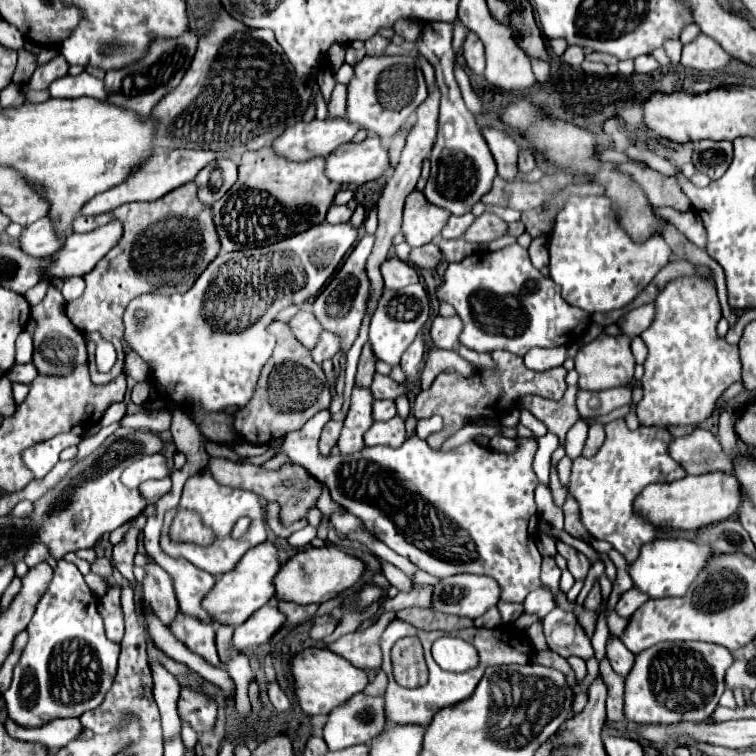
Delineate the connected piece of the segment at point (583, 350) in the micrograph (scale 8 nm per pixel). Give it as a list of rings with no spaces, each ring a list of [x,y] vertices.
[[[601,334],[593,342],[581,346],[577,356],[573,358],[575,370],[579,372],[579,388],[605,390],[605,388],[613,388],[613,386],[627,386],[633,380],[633,368],[635,368],[635,358],[631,354],[629,344],[631,344],[631,338],[625,334],[621,334],[621,336]]]

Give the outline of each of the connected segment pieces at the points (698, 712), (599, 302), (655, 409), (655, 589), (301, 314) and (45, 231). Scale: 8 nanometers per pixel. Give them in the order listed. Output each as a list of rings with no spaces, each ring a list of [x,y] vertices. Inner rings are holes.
[[[659,642],[639,652],[625,680],[625,718],[637,724],[673,724],[681,720],[707,720],[725,688],[725,672],[733,654],[709,642]]]
[[[603,196],[569,198],[565,208],[555,216],[549,234],[549,274],[561,288],[567,304],[587,312],[609,312],[629,304],[669,262],[671,248],[663,236],[635,244],[617,224],[613,206]]]
[[[697,266],[697,274],[691,278],[679,278],[665,286],[665,290],[655,298],[655,320],[641,334],[649,348],[643,374],[643,398],[637,404],[637,416],[643,426],[699,426],[711,416],[719,396],[735,382],[741,380],[739,348],[717,336],[717,322],[721,320],[721,306],[717,300],[717,290],[713,276],[707,268]]]
[[[659,538],[641,548],[635,564],[627,566],[627,572],[633,580],[633,586],[649,598],[683,596],[695,576],[703,570],[711,554],[713,550],[709,546],[701,546],[687,538]]]
[[[299,310],[287,324],[289,324],[293,336],[295,336],[305,348],[313,348],[313,346],[317,344],[317,338],[319,338],[319,334],[321,334],[321,324],[319,324],[317,318],[313,316],[313,312],[309,312],[309,310]]]
[[[41,218],[33,222],[29,228],[23,228],[19,236],[19,248],[29,256],[39,256],[39,258],[57,252],[57,248],[61,248],[61,242],[57,240],[51,220]]]

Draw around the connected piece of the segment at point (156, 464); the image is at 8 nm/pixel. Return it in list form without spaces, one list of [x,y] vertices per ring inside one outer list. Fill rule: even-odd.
[[[149,454],[143,456],[141,460],[133,462],[123,474],[121,482],[129,488],[137,488],[141,482],[151,480],[151,478],[167,478],[171,470],[167,468],[167,460],[163,454]]]

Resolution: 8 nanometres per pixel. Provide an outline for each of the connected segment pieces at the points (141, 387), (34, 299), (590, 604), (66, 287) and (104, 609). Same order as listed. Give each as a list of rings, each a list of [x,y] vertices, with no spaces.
[[[148,381],[137,383],[131,391],[131,401],[136,405],[142,405],[150,397],[150,384]]]
[[[43,281],[36,286],[30,288],[24,295],[30,306],[35,306],[43,300],[47,292],[48,282]]]
[[[595,580],[595,584],[593,584],[589,596],[585,598],[585,608],[587,608],[587,610],[593,610],[593,612],[597,612],[597,610],[601,608],[601,590],[599,590],[597,580]]]
[[[69,278],[69,280],[65,280],[65,284],[61,288],[65,302],[71,302],[71,300],[79,298],[83,294],[83,288],[85,288],[83,278]]]
[[[111,586],[109,592],[99,600],[99,614],[103,616],[107,638],[113,642],[121,642],[121,638],[123,638],[123,612],[121,612],[117,586]]]

